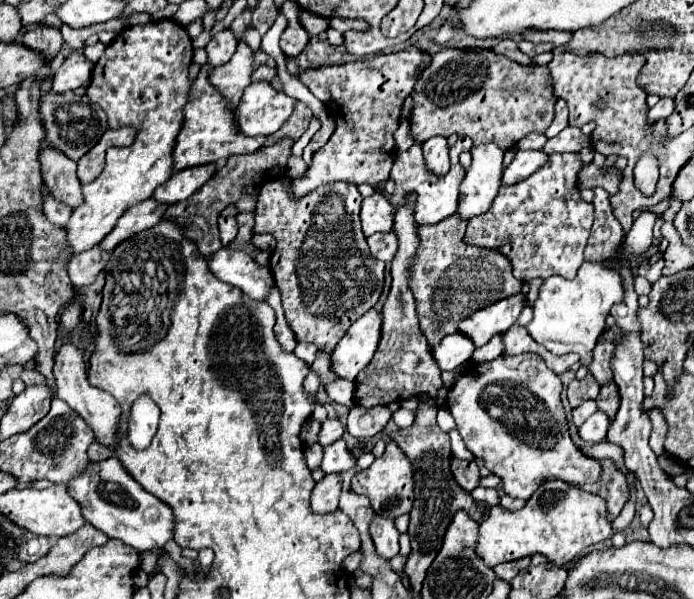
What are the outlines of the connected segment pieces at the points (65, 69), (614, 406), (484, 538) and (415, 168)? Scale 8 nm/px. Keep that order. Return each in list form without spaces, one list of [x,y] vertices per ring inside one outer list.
[[[70,54],[52,78],[52,92],[62,94],[66,90],[76,90],[90,80],[90,74],[92,74],[92,64],[86,60],[86,56]]]
[[[608,382],[606,386],[600,388],[600,394],[596,398],[596,404],[598,404],[598,410],[602,410],[610,422],[614,420],[614,414],[618,412],[618,406],[620,406],[620,394],[618,394],[618,386],[614,382]]]
[[[548,482],[520,510],[510,512],[494,506],[480,524],[476,550],[490,568],[532,554],[542,554],[552,564],[564,566],[578,552],[606,540],[610,534],[612,526],[606,520],[606,502],[600,496],[568,486],[566,482]]]
[[[412,144],[406,152],[398,152],[396,154],[396,162],[392,166],[390,178],[396,184],[394,194],[390,196],[390,204],[398,210],[398,208],[404,206],[406,196],[416,194],[416,200],[414,200],[414,220],[416,220],[418,226],[422,226],[422,224],[442,222],[444,218],[448,218],[448,216],[452,216],[456,212],[456,206],[458,206],[458,188],[460,188],[460,184],[464,180],[464,168],[460,164],[454,164],[454,166],[450,166],[446,176],[436,178],[424,166],[422,146],[420,144]]]

